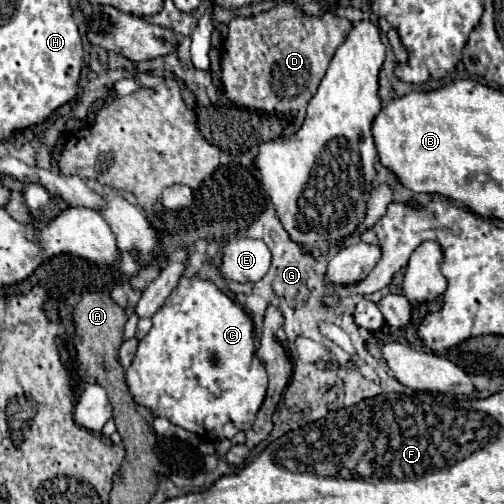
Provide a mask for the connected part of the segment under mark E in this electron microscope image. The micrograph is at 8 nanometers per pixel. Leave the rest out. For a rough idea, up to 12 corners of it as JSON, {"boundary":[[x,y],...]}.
{"boundary":[[235,238],[225,246],[221,272],[257,282],[271,266],[263,240]]}

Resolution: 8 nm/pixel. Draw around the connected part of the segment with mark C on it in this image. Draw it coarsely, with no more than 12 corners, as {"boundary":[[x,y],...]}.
{"boundary":[[183,276],[127,370],[137,404],[207,440],[267,392],[249,314]]}

